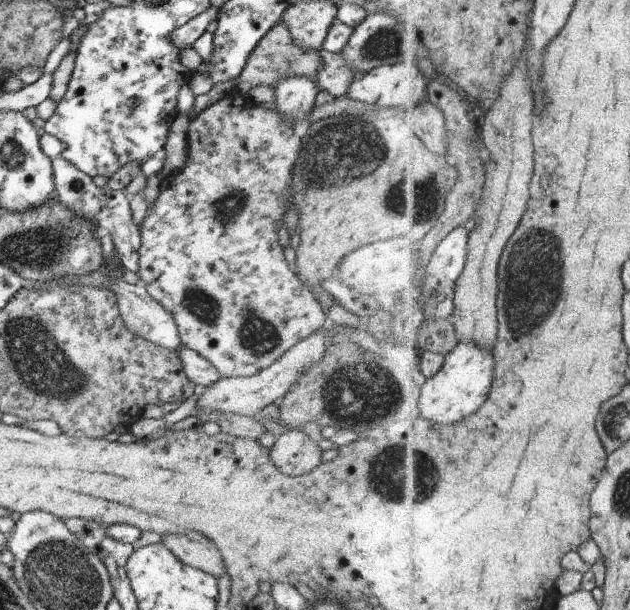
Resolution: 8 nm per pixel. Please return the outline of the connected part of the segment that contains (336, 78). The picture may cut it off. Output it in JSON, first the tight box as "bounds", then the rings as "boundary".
{"bounds":[315,50,352,98],"boundary":[[[319,50],[319,66],[315,74],[315,85],[326,90],[333,98],[346,94],[352,80],[352,70],[345,64],[339,53]]]}

